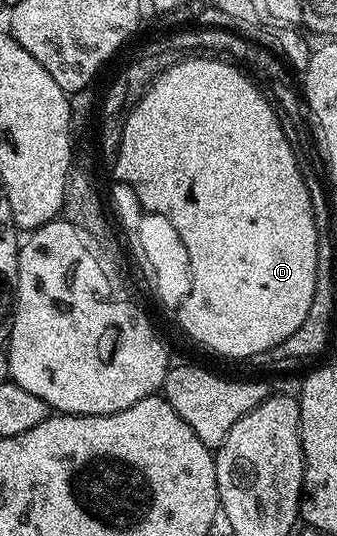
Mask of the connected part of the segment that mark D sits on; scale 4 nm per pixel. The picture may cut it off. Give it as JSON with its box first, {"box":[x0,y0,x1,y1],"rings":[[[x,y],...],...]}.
{"box":[113,57,321,359],"rings":[[[206,57],[180,58],[168,69],[168,71],[162,71],[162,73],[156,77],[155,82],[147,88],[147,92],[135,102],[135,108],[128,113],[127,120],[123,126],[121,145],[119,146],[119,152],[113,157],[113,163],[115,163],[114,178],[121,182],[125,182],[132,187],[133,192],[139,198],[139,203],[144,211],[153,214],[160,214],[161,217],[167,217],[169,221],[172,222],[173,228],[180,235],[180,239],[185,245],[185,251],[188,254],[188,265],[191,266],[191,288],[189,289],[188,295],[184,297],[183,303],[178,306],[177,314],[179,314],[179,323],[183,326],[184,333],[187,334],[193,342],[200,343],[201,346],[208,347],[209,350],[216,351],[219,355],[228,355],[231,359],[247,359],[250,355],[252,358],[257,357],[266,351],[272,351],[274,347],[281,345],[281,341],[285,341],[285,337],[297,333],[297,325],[301,325],[301,321],[305,321],[305,317],[309,313],[309,305],[313,305],[313,293],[315,292],[315,286],[317,285],[317,261],[319,260],[319,237],[321,233],[315,224],[313,205],[311,204],[311,198],[309,197],[309,189],[305,189],[303,174],[299,168],[298,161],[295,160],[293,149],[289,145],[289,141],[281,129],[279,118],[275,116],[274,109],[269,105],[269,101],[264,97],[262,91],[256,87],[250,75],[243,74],[238,67],[235,67],[232,63],[224,63],[222,59],[209,59]]]}

